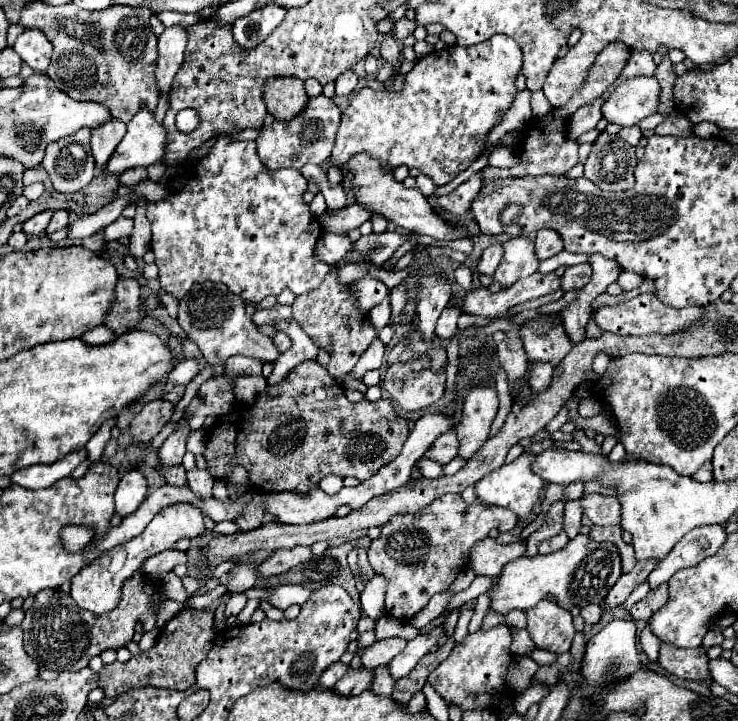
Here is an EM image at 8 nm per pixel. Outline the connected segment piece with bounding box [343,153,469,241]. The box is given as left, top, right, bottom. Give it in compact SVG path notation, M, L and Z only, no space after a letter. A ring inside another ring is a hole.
M357 153L349 159L349 163L343 165L343 169L349 171L347 175L349 175L351 187L355 191L355 201L363 207L369 207L373 215L381 215L399 227L405 227L405 229L421 233L421 235L429 235L437 241L453 241L453 239L469 237L463 227L451 227L443 219L439 219L419 189L405 189L403 183L391 179L393 171L383 171L383 167L379 165L377 159L369 157L365 153Z

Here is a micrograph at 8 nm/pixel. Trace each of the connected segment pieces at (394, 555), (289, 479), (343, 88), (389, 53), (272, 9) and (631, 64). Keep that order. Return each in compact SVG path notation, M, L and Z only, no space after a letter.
M443 495L429 507L417 513L393 515L381 527L381 535L371 541L367 549L373 569L387 579L385 609L397 619L411 619L417 615L435 593L447 591L463 567L469 563L471 547L485 539L491 529L513 529L517 515L503 507L487 507L483 503L467 505L461 495Z
M301 363L289 371L279 387L267 387L263 393L257 395L251 407L237 405L215 421L215 425L207 433L205 443L205 459L209 473L213 479L227 483L227 475L233 467L241 465L249 473L247 485L253 489L261 489L267 493L309 493L325 475L339 475L339 477L355 477L365 481L373 477L383 465L391 463L399 453L409 437L407 419L401 417L389 399L379 399L375 403L363 399L359 403L351 403L343 389L335 383L331 375L325 373L319 363Z
M345 71L337 81L335 81L335 95L349 95L355 91L359 79L353 71Z
M387 35L385 41L381 43L381 57L383 57L383 61L393 65L395 73L399 73L399 69L401 69L401 59L399 59L401 57L401 49L403 47L399 47L399 43L391 35Z
M269 3L251 11L247 17L241 17L237 19L237 23L233 23L235 41L245 49L259 45L283 21L285 13L287 9L279 7L277 3Z
M635 51L635 53L631 53L627 65L623 67L621 75L615 81L619 83L619 81L625 81L629 77L637 77L637 75L651 75L651 77L655 77L655 71L657 71L657 65L653 63L651 53L649 51Z

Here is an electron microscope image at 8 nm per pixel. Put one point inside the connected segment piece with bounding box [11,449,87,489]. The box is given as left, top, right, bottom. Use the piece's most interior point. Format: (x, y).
(42, 476)

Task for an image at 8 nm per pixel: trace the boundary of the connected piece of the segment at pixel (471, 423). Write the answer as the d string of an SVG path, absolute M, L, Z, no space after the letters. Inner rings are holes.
M473 387L465 397L463 421L455 427L459 437L459 457L469 459L489 437L489 427L497 415L499 393L495 387Z

